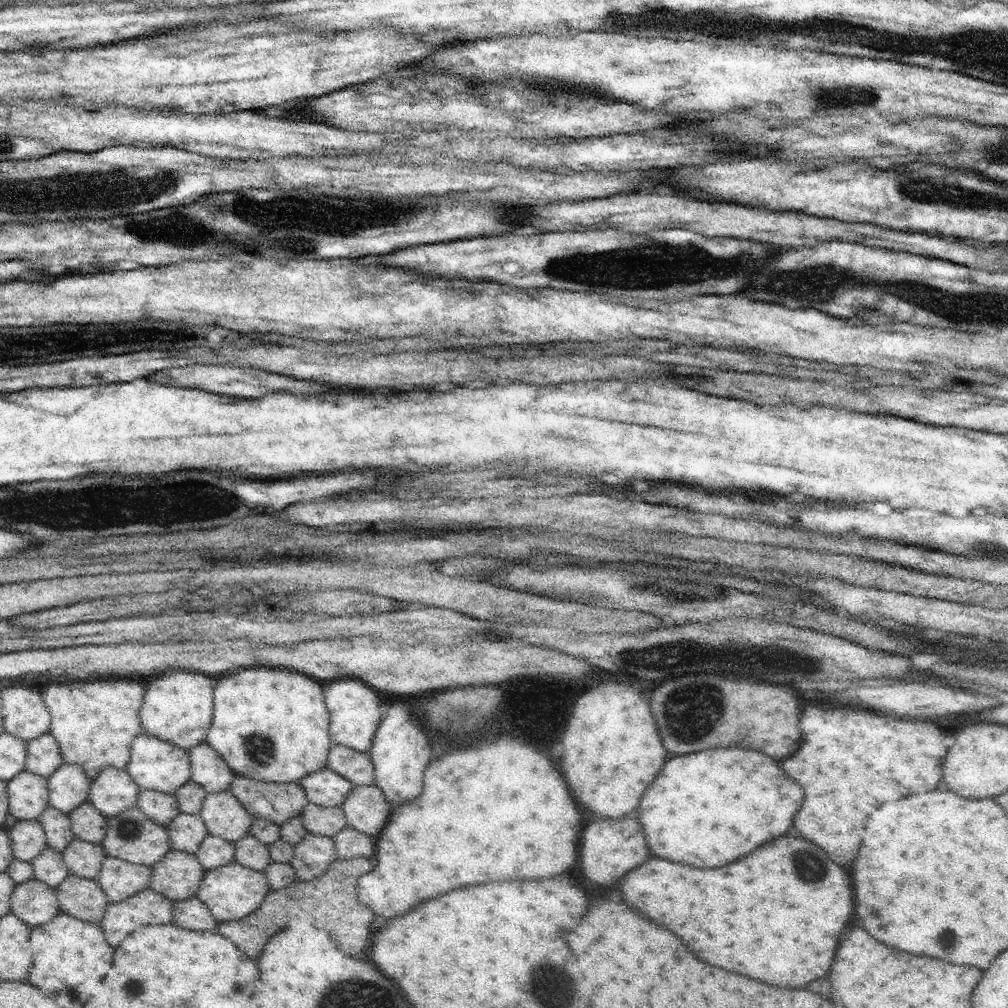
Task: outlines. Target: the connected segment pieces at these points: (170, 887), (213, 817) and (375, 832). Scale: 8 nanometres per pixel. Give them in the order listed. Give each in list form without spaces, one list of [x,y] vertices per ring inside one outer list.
[[[170,850],[151,868],[149,888],[174,904],[180,903],[197,896],[205,874],[195,855]]]
[[[230,790],[208,793],[199,816],[211,836],[219,837],[232,845],[251,832],[254,822]]]
[[[356,786],[342,804],[347,826],[376,838],[389,821],[392,806],[378,786]]]

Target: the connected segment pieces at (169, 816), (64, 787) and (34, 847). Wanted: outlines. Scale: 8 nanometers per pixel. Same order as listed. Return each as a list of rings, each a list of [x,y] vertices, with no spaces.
[[[142,791],[136,807],[149,820],[166,828],[176,816],[181,814],[174,795],[166,795],[157,791]]]
[[[64,763],[47,780],[49,806],[69,816],[87,802],[91,784],[81,767]]]
[[[18,821],[8,833],[14,859],[32,863],[48,846],[39,821]]]

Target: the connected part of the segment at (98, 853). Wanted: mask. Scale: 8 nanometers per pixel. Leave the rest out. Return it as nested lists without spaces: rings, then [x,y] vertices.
[[[76,839],[64,850],[63,860],[70,875],[96,880],[107,858],[101,845]]]

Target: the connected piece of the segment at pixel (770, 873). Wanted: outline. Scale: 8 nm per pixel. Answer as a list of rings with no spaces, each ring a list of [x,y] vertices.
[[[782,836],[774,844],[758,848],[752,856],[716,870],[696,870],[652,858],[630,872],[628,896],[624,894],[624,882],[620,890],[626,906],[630,902],[634,912],[670,930],[702,962],[778,988],[804,988],[812,980],[828,974],[842,928],[848,924],[848,916],[852,916],[854,908],[852,878],[836,866],[826,852],[820,852],[816,844],[790,836]]]

